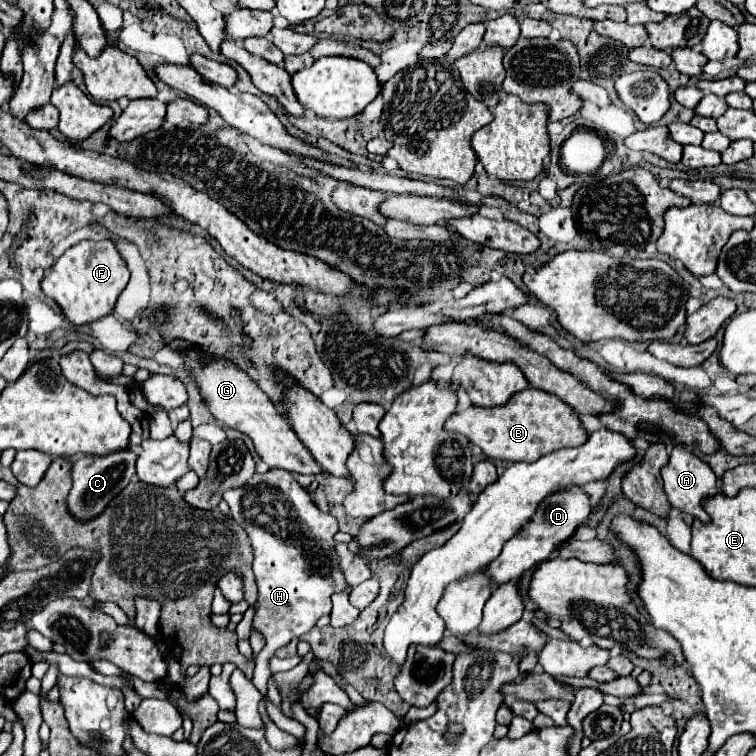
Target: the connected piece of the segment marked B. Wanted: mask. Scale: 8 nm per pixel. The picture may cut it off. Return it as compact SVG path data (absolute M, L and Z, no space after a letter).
M527 388L499 408L471 406L465 412L455 412L447 420L445 428L465 434L471 444L479 444L483 448L487 458L505 462L535 462L547 452L563 446L579 446L589 438L589 432L567 402L539 388Z

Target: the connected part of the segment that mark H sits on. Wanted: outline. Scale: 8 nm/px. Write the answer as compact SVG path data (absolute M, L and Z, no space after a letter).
M269 470L255 474L243 488L225 492L223 500L229 504L233 520L247 532L255 550L253 572L259 586L259 600L253 628L267 638L267 644L255 656L253 684L265 696L273 652L309 632L321 616L331 612L333 592L349 588L339 566L339 556L335 554L333 536L339 524L311 502L309 492L289 472Z

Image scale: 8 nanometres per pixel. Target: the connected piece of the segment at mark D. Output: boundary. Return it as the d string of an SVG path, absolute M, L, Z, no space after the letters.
M581 486L563 488L563 490L547 496L545 500L541 500L535 514L529 518L529 522L503 546L503 552L499 554L499 558L489 564L487 576L491 576L493 588L499 584L505 584L509 580L521 578L521 574L525 570L547 560L547 556L553 550L557 550L565 540L569 540L575 534L575 530L587 520L589 512L591 512L591 498Z

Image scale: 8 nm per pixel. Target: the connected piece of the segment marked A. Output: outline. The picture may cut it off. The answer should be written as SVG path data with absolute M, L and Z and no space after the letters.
M675 446L671 452L671 458L669 458L669 464L661 470L661 476L663 476L663 484L665 484L665 494L673 508L677 508L685 514L691 514L693 518L697 518L701 522L709 522L709 514L703 508L703 500L717 494L717 476L713 474L709 464L699 460L687 448Z

